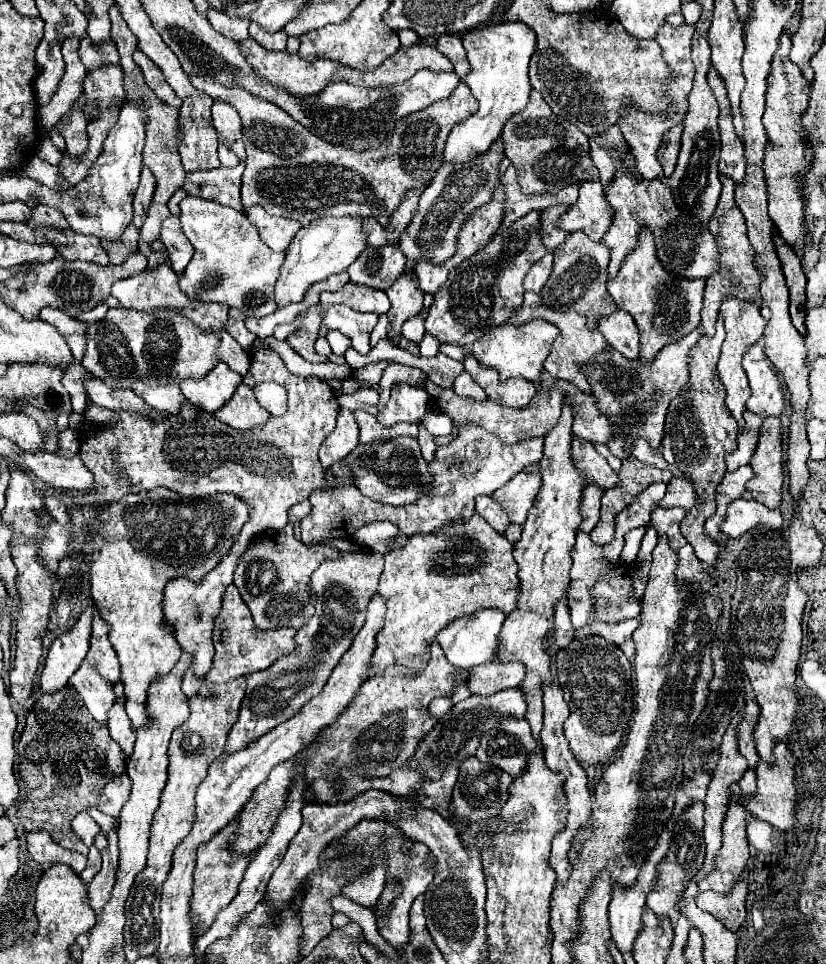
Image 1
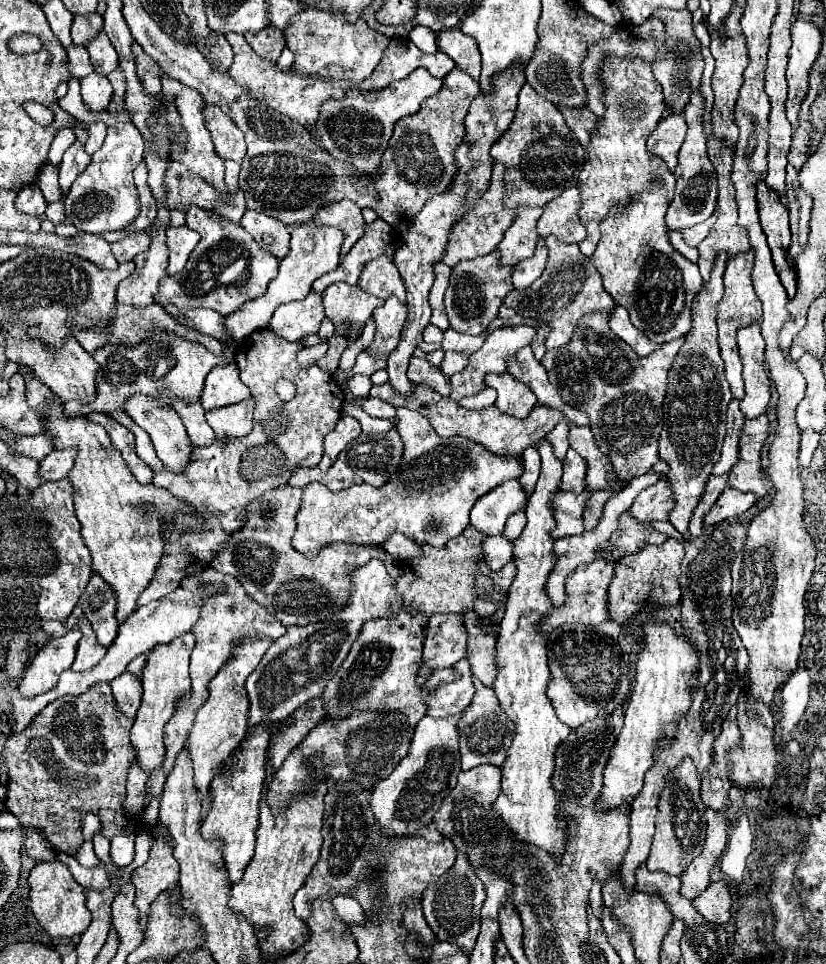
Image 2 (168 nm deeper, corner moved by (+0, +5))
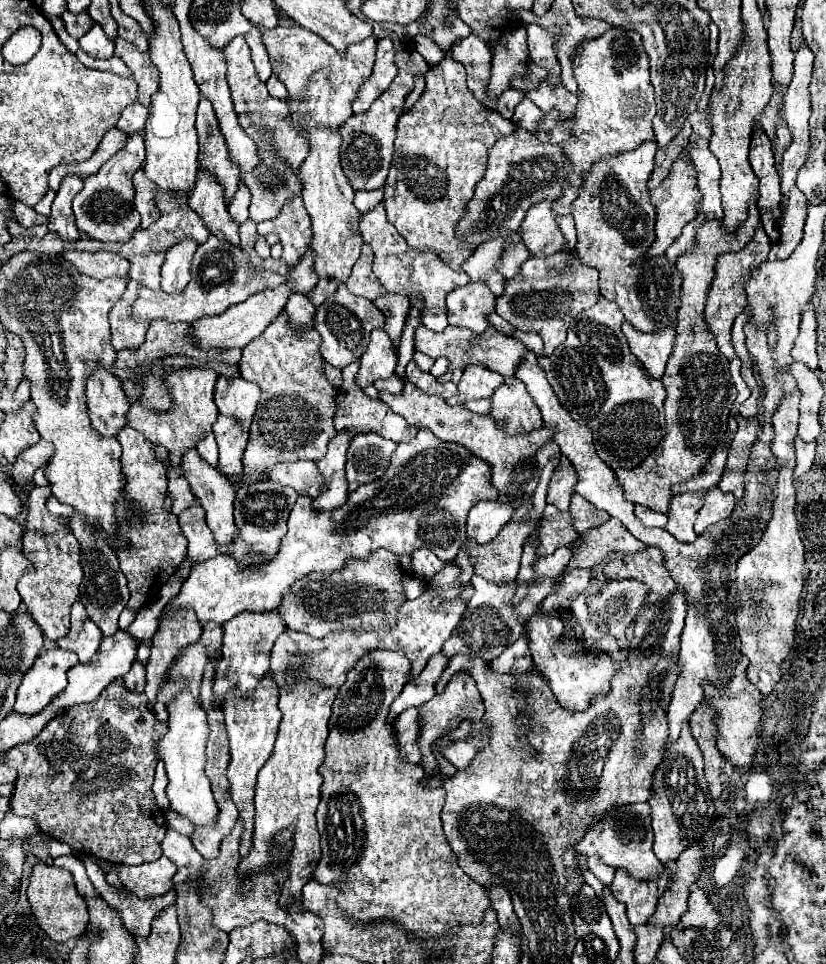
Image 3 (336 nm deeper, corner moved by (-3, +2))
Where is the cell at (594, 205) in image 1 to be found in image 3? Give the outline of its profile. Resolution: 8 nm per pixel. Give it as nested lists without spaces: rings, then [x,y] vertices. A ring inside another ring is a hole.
[[[539,202],[531,206],[521,224],[523,242],[529,248],[531,256],[537,254],[555,254],[565,248],[563,232],[555,222],[553,202]]]

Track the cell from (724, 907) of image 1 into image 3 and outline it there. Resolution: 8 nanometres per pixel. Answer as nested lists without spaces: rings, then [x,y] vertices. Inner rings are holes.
[[[693,890],[689,896],[689,910],[681,916],[679,920],[679,928],[707,928],[707,930],[715,930],[721,924],[721,914],[719,910],[711,904],[711,900],[707,898],[707,894],[703,890]]]

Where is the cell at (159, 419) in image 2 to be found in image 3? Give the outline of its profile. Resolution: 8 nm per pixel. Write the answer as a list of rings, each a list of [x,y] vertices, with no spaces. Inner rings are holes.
[[[189,448],[183,452],[181,456],[181,468],[185,472],[185,478],[189,482],[189,488],[193,492],[193,496],[199,498],[201,506],[205,508],[207,514],[207,524],[211,526],[211,532],[215,534],[215,542],[219,544],[219,552],[225,554],[225,544],[233,540],[233,536],[237,534],[235,524],[233,524],[233,498],[235,498],[235,488],[227,482],[225,476],[221,476],[213,466],[207,466],[207,462],[203,462],[203,458],[199,458],[199,452],[195,448]]]

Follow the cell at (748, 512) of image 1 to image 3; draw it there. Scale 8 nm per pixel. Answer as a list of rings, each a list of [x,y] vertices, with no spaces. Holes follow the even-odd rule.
[[[719,488],[705,492],[705,502],[697,514],[695,532],[701,534],[707,526],[711,526],[723,518],[729,518],[733,508],[735,508],[735,496],[733,494],[723,494]]]

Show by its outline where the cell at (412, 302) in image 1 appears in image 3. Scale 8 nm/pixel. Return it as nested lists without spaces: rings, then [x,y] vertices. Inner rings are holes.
[[[375,328],[371,332],[371,342],[361,356],[361,368],[357,372],[357,384],[359,386],[369,386],[377,378],[389,378],[393,376],[397,364],[397,352],[383,328]]]

